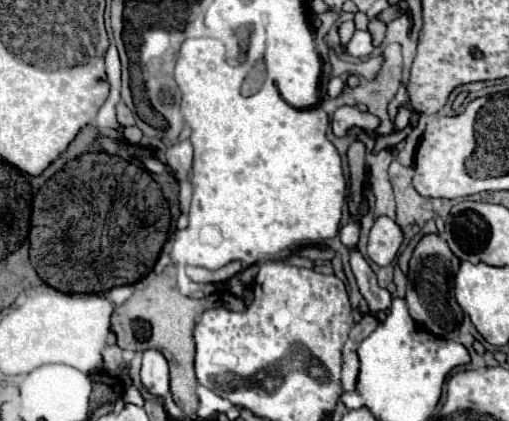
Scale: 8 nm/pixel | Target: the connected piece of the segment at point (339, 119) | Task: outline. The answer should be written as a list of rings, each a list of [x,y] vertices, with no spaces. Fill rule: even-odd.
[[[342,106],[332,116],[332,132],[334,132],[334,136],[342,138],[342,136],[346,136],[346,130],[352,128],[352,126],[376,128],[378,122],[376,122],[374,116],[372,116],[372,120],[374,120],[372,126],[368,126],[368,112],[362,112],[358,108],[354,108],[354,106]]]

